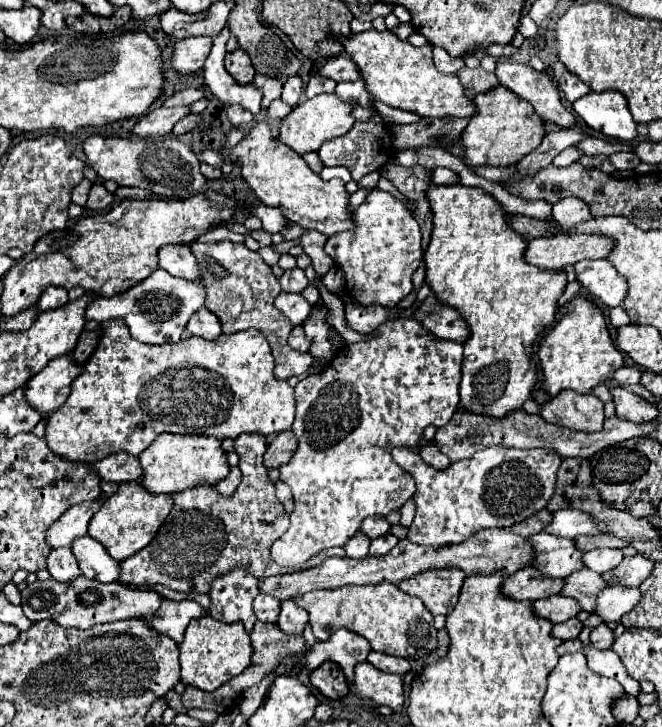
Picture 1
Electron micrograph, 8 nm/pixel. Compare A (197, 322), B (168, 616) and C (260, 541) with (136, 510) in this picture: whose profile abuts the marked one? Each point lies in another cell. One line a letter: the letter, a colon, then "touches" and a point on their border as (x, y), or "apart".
A: apart
B: apart
C: touches (156, 532)

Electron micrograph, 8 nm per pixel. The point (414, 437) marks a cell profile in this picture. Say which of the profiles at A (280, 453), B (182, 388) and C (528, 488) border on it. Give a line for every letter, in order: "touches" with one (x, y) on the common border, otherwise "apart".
A: touches (295, 451)
B: touches (295, 408)
C: touches (403, 467)

